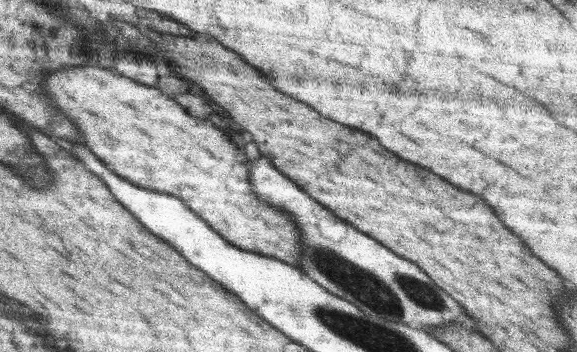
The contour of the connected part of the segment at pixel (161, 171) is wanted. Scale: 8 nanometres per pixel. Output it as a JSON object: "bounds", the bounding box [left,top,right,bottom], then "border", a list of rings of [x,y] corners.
{"bounds":[49,66,301,267],"border":[[[81,66],[75,70],[61,70],[55,72],[53,76],[49,76],[49,96],[53,96],[53,100],[57,100],[57,104],[61,104],[61,112],[65,112],[67,116],[73,116],[73,120],[77,120],[77,124],[81,124],[81,132],[85,132],[85,146],[93,148],[93,152],[97,152],[97,156],[101,156],[101,160],[105,160],[105,164],[113,164],[113,168],[117,168],[117,172],[121,172],[121,177],[125,176],[125,180],[131,181],[133,184],[140,185],[141,188],[146,188],[156,192],[165,192],[166,194],[177,196],[201,219],[203,219],[213,231],[219,233],[227,242],[242,248],[243,250],[250,250],[263,256],[271,256],[277,260],[282,260],[291,266],[297,267],[299,258],[301,258],[301,250],[299,250],[299,230],[295,228],[293,220],[281,212],[275,210],[271,206],[265,206],[251,190],[251,182],[247,180],[249,176],[249,160],[245,158],[245,154],[229,140],[229,136],[225,132],[221,132],[217,126],[213,126],[209,120],[197,120],[193,116],[189,116],[185,112],[183,106],[179,106],[177,102],[169,100],[167,96],[155,86],[141,84],[140,82],[133,82],[125,76],[115,76],[111,72],[95,66]]]}

